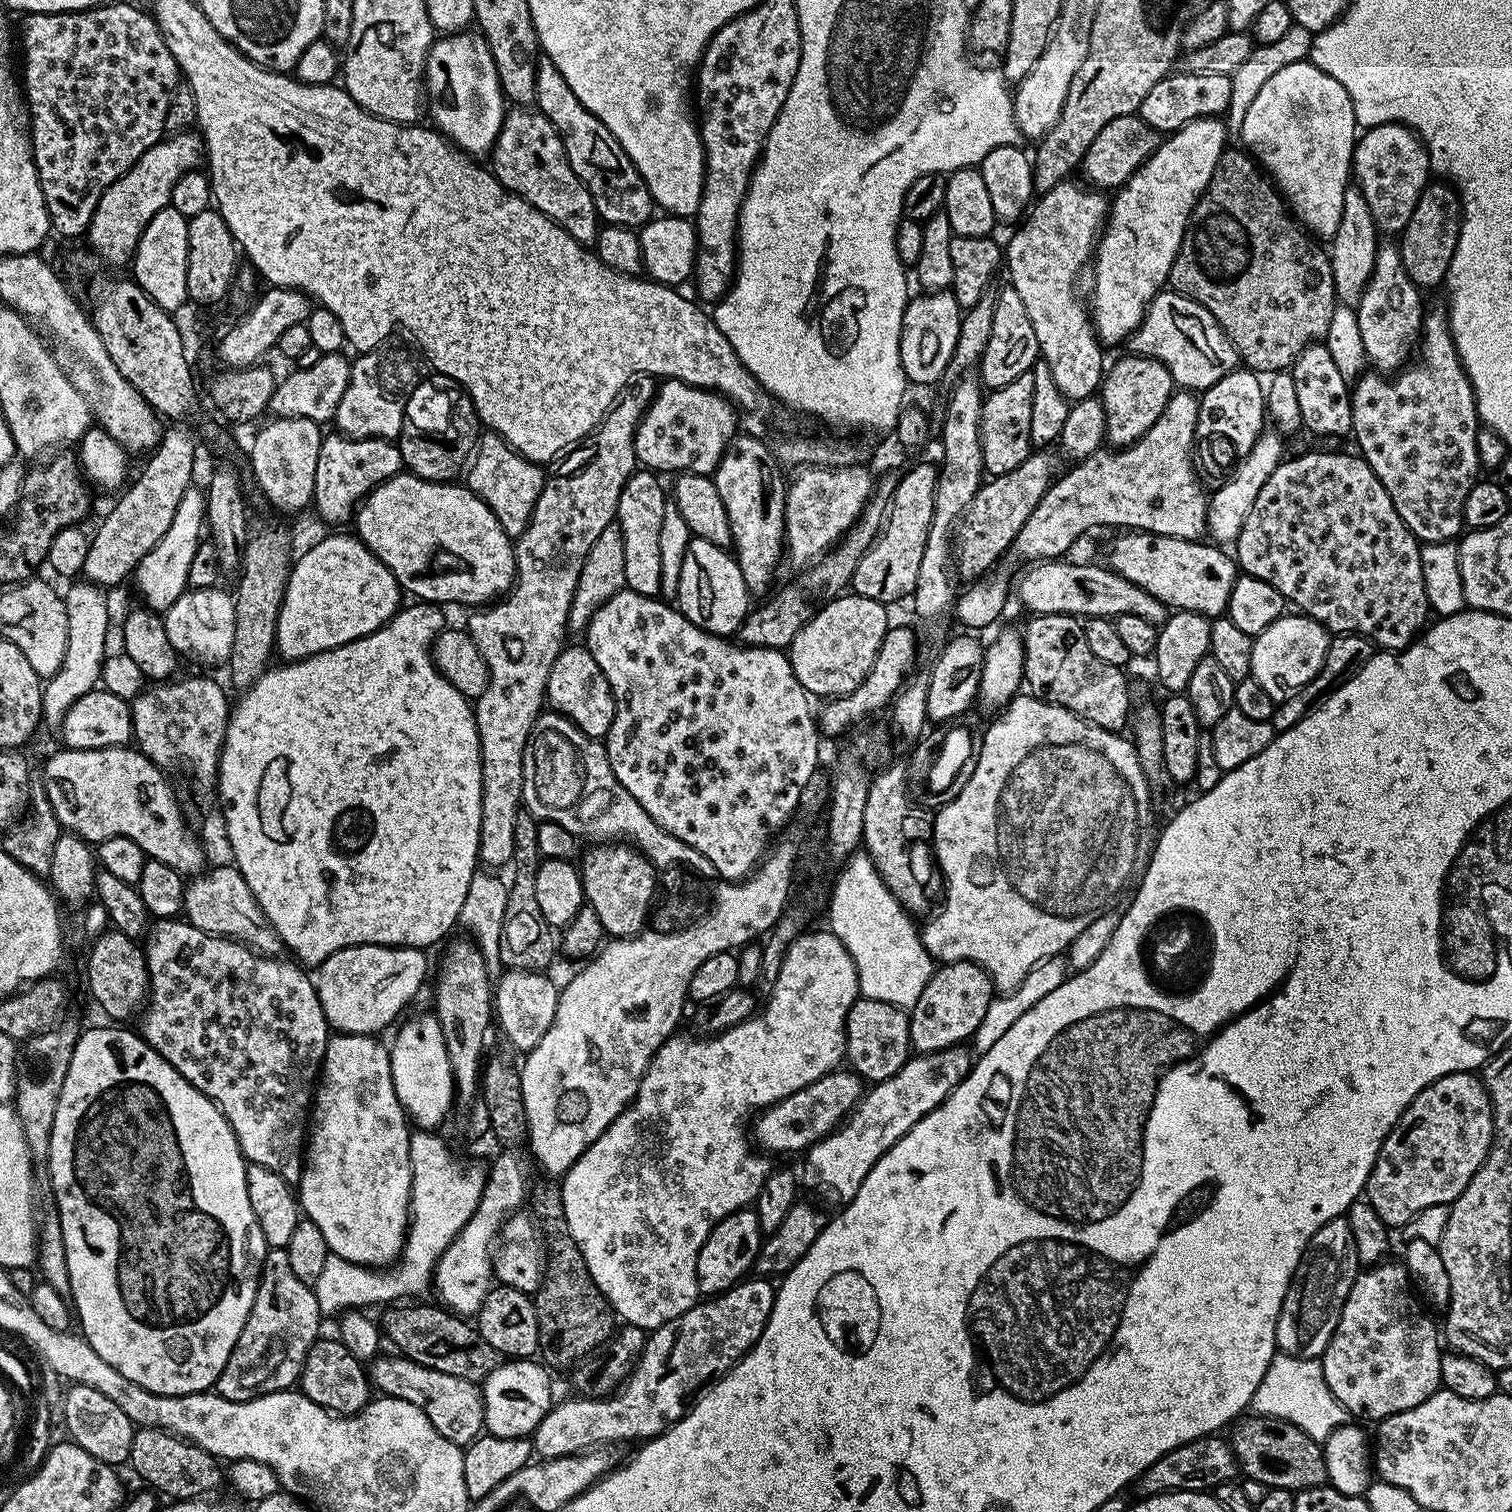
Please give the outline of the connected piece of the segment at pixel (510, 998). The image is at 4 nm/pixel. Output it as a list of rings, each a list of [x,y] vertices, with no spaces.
[[[508,970],[494,984],[494,1020],[500,1023],[504,1036],[520,1051],[527,1054],[538,1042],[542,1034],[550,1030],[554,1022],[554,1010],[558,1010],[558,984],[543,971]]]

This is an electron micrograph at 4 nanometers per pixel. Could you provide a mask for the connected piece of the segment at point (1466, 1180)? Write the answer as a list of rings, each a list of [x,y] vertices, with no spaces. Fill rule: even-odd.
[[[1455,1072],[1438,1078],[1421,1090],[1414,1102],[1410,1102],[1410,1106],[1406,1106],[1406,1110],[1382,1142],[1382,1150],[1374,1162],[1374,1170],[1370,1170],[1368,1175],[1366,1201],[1392,1230],[1403,1229],[1419,1212],[1430,1206],[1451,1206],[1458,1194],[1462,1194],[1462,1190],[1470,1186],[1470,1178],[1478,1174],[1478,1166],[1482,1166],[1482,1162],[1488,1157],[1493,1134],[1494,1114],[1483,1079],[1470,1072]]]

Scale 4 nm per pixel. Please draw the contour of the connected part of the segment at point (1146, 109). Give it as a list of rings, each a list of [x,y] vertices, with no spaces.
[[[1173,71],[1158,82],[1154,82],[1150,94],[1146,94],[1146,98],[1142,98],[1138,115],[1158,134],[1177,132],[1182,126],[1203,116],[1223,117],[1230,106],[1231,82],[1231,76],[1222,74]]]

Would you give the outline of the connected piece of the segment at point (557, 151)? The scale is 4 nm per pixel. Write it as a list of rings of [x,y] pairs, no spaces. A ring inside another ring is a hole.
[[[516,106],[505,113],[503,128],[490,153],[490,159],[493,164],[491,164],[493,175],[503,185],[505,191],[531,202],[540,213],[546,214],[556,224],[561,225],[572,238],[581,244],[586,246],[595,243],[600,229],[600,219],[593,198],[590,197],[590,192],[586,190],[573,167],[570,166],[560,133],[538,110]]]

